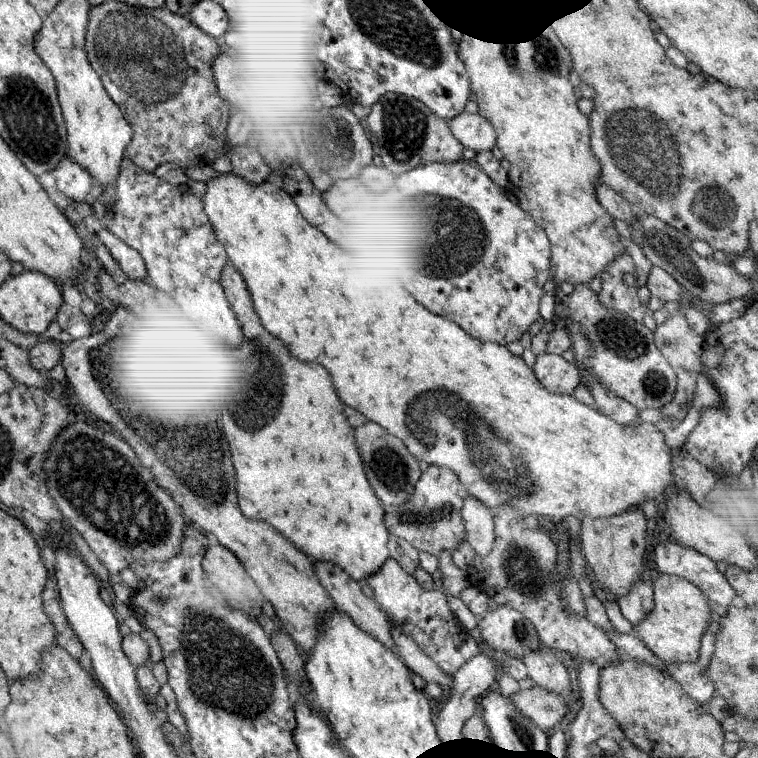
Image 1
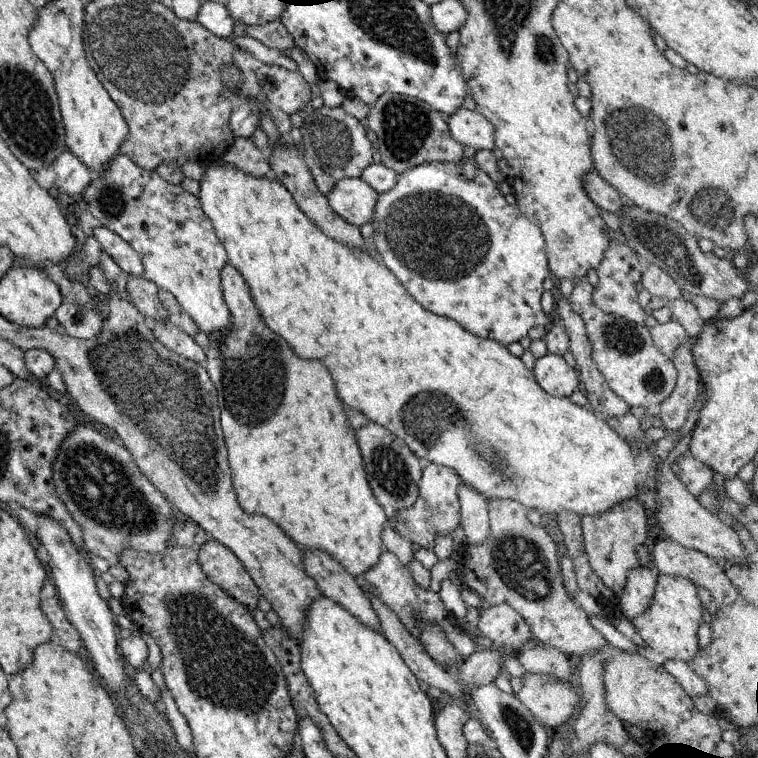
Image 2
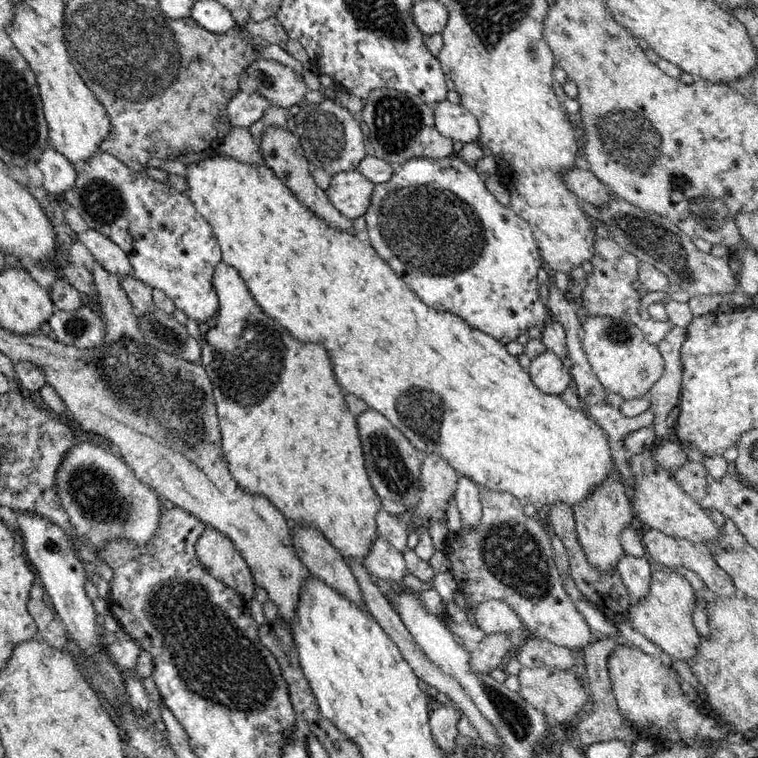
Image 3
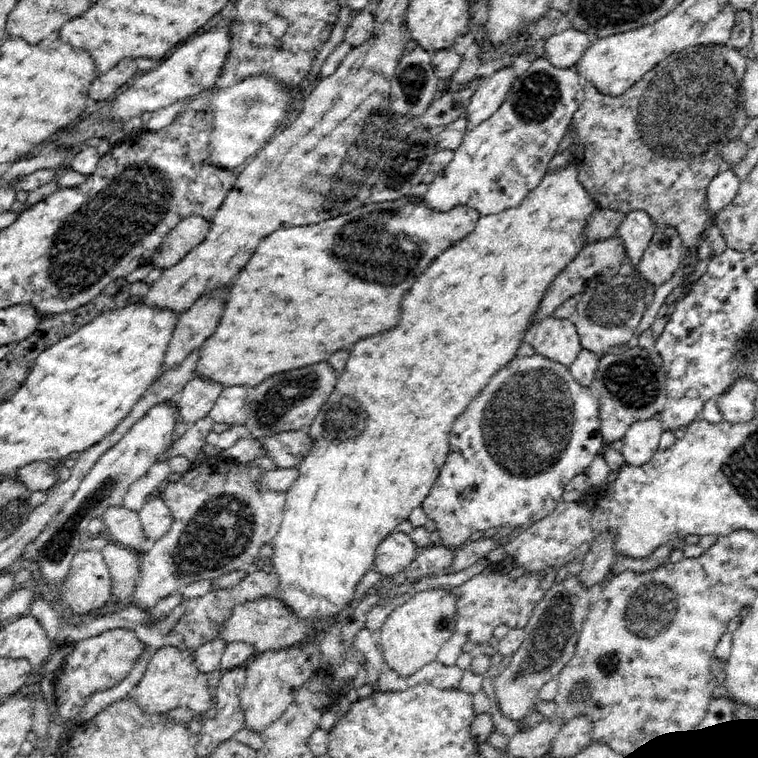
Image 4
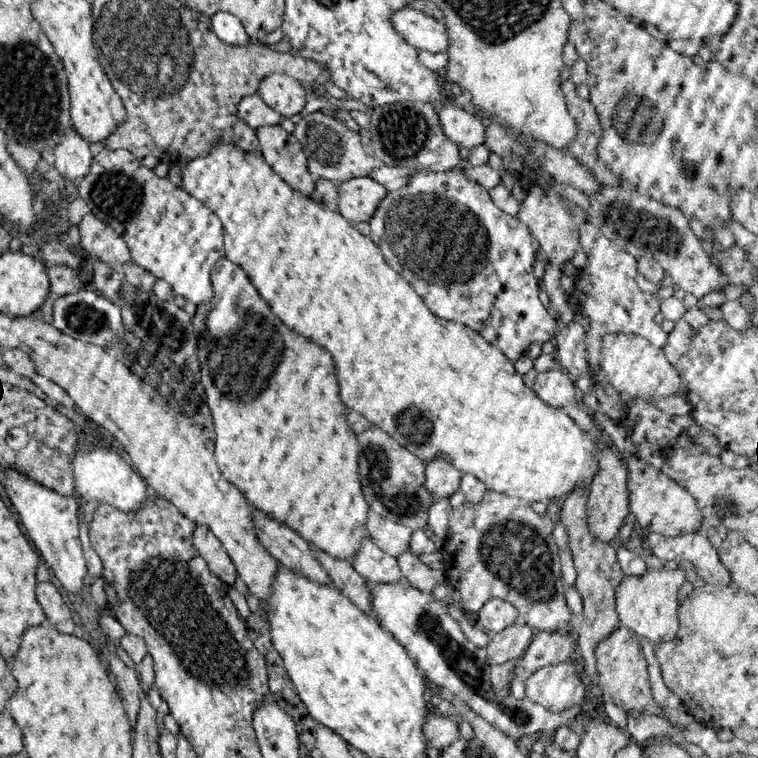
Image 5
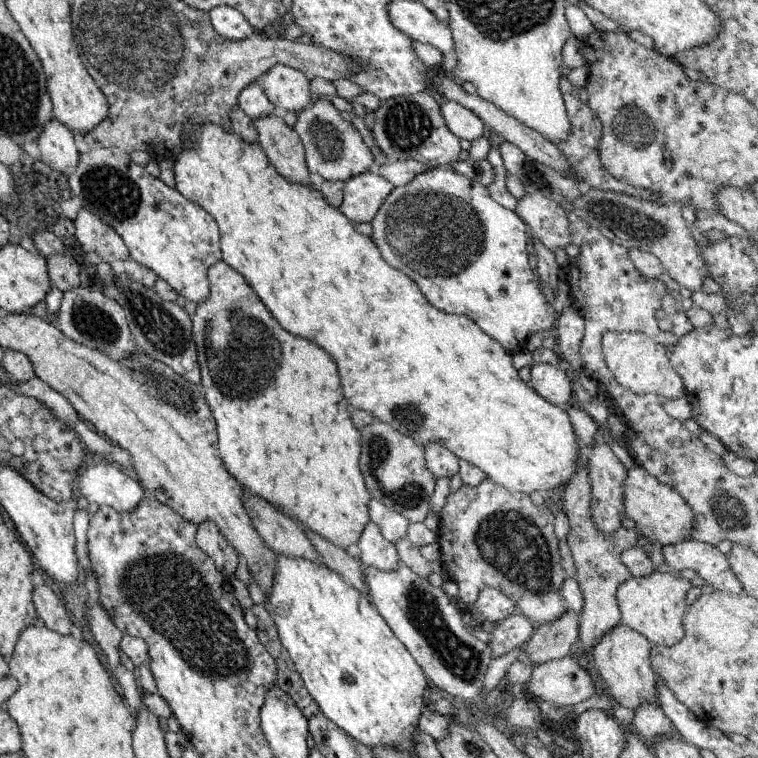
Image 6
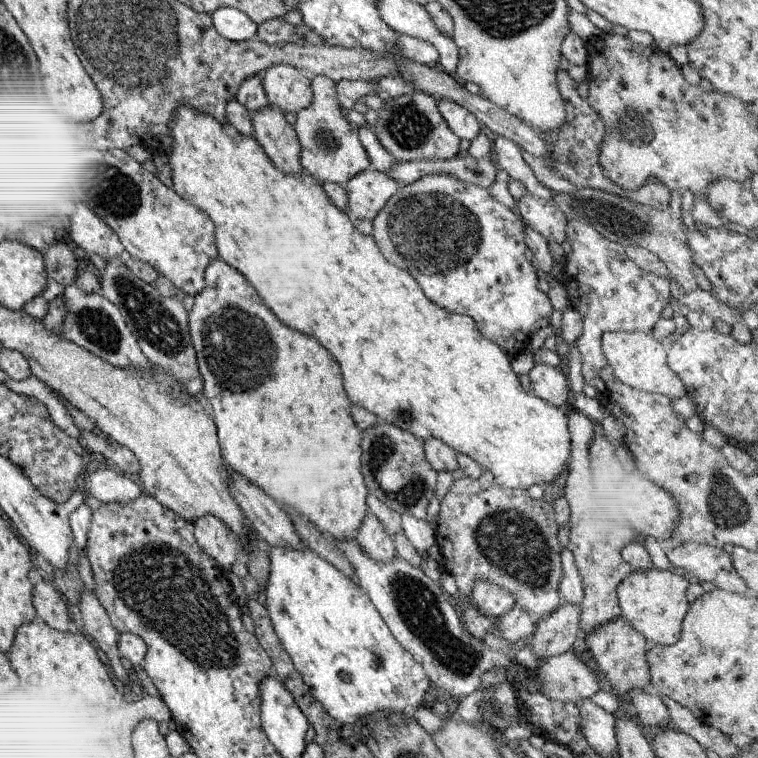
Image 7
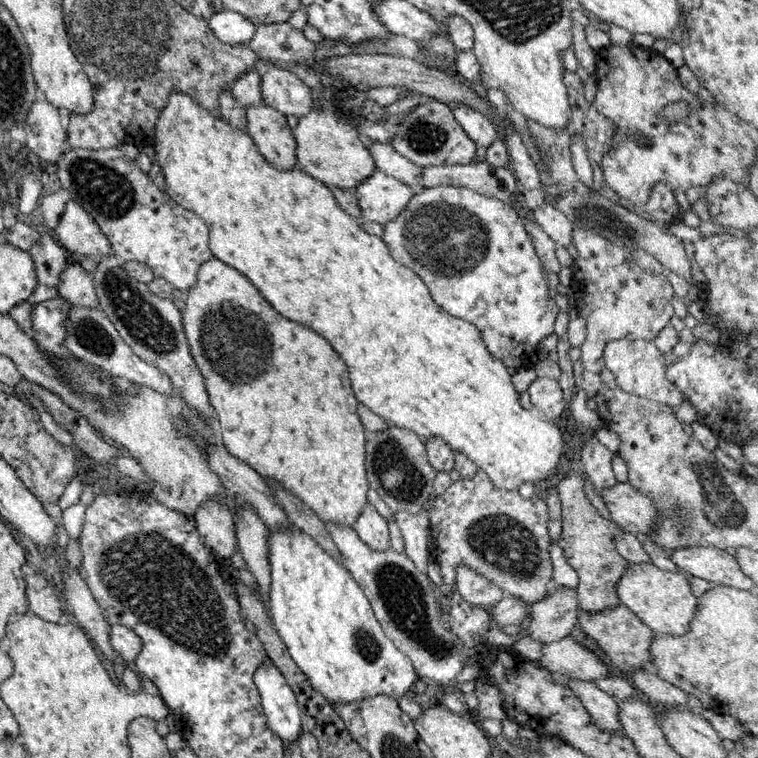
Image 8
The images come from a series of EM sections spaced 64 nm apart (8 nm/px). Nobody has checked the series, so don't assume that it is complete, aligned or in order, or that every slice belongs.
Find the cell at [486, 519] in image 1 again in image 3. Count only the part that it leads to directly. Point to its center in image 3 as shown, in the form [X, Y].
[467, 495]

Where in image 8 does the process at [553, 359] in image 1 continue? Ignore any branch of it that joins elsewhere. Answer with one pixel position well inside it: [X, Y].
[547, 399]

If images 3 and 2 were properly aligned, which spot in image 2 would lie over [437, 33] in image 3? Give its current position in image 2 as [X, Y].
[452, 37]

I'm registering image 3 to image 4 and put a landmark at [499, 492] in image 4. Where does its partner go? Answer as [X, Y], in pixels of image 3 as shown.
[499, 266]

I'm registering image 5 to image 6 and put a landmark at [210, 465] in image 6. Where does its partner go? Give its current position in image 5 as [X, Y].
[207, 462]

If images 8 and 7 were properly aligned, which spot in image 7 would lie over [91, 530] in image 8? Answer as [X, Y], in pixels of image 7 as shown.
[97, 532]

